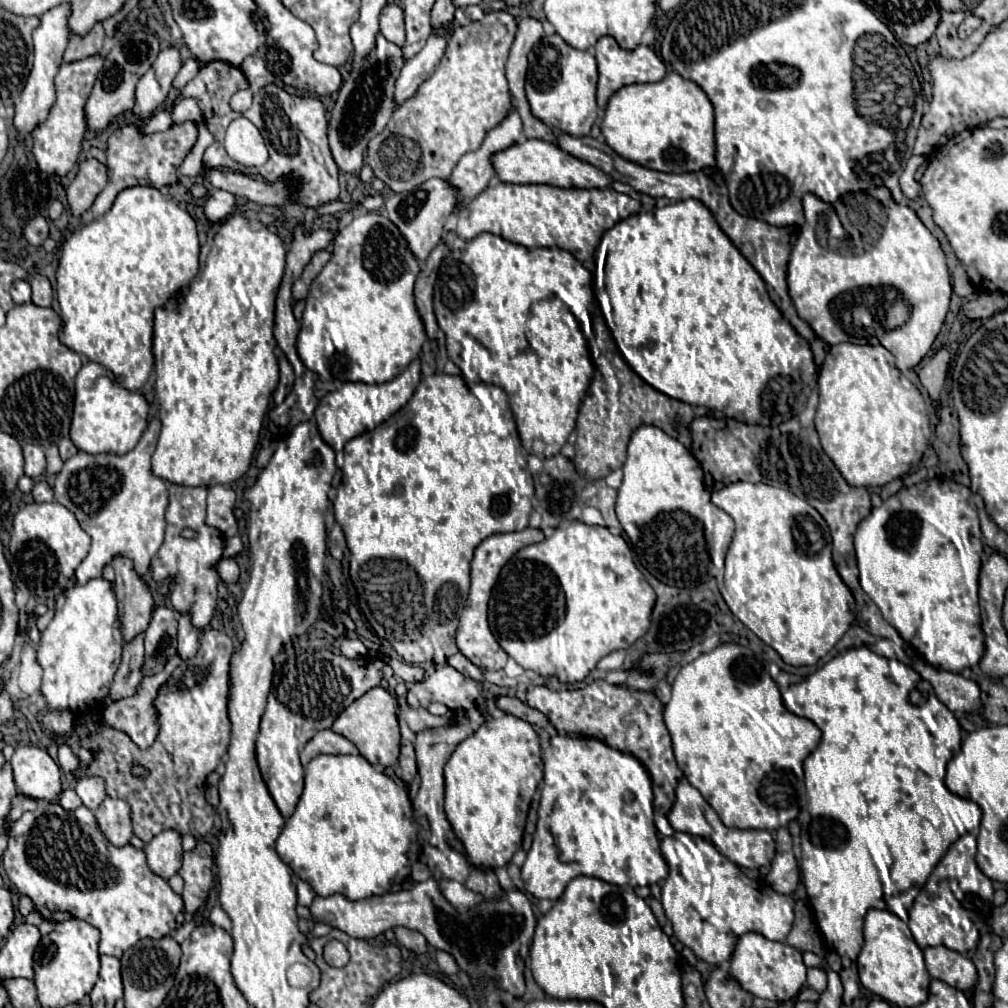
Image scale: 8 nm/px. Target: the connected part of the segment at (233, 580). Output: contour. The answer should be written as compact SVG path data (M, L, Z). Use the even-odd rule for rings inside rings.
M231 558L221 560L217 566L217 572L225 584L237 584L239 582L239 566Z

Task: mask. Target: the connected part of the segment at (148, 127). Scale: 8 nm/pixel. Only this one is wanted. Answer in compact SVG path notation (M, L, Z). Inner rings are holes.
M167 108L157 110L153 116L137 124L139 128L141 128L141 132L145 132L145 134L151 134L151 132L165 132L165 130L173 124L173 120L171 120L171 110L167 110Z

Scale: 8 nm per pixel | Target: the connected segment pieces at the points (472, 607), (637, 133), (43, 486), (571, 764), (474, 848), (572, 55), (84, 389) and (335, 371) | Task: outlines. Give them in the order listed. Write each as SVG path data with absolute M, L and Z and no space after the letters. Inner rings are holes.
M525 528L521 532L509 532L509 534L493 534L489 538L485 538L477 550L475 550L475 558L471 562L471 584L469 590L469 598L465 602L465 608L459 616L459 628L457 628L457 648L459 652L469 658L475 666L479 666L481 670L501 670L507 664L507 654L505 650L497 644L497 640L493 638L488 623L488 602L491 596L491 590L497 582L497 576L501 572L501 568L507 564L507 560L521 550L523 546L541 542L545 536L541 530L537 528Z
M669 72L653 84L631 84L617 90L605 108L601 132L623 158L659 172L695 172L715 166L713 104L699 84Z
M37 480L31 494L33 494L35 502L51 502L53 500L53 488L47 484L47 480Z
M553 736L551 738L551 742L549 742L549 746L545 748L545 752L543 752L543 764L545 764L545 780L543 780L543 792L541 792L541 798L539 802L539 820L537 820L537 832L535 832L535 838L533 838L533 846L531 846L531 850L527 852L527 858L525 858L525 864L523 864L523 868L521 868L521 878L523 878L523 882L525 882L525 890L527 892L531 892L535 898L539 898L539 900L543 900L543 898L547 898L547 900L557 900L561 894L563 894L563 890L565 890L565 886L567 886L567 882L569 880L573 880L575 876L593 876L593 878L599 878L599 880L603 880L603 882L609 882L609 884L617 884L617 886L653 886L653 884L657 884L659 880L663 880L665 876L667 876L667 862L663 860L663 856L661 856L661 850L659 850L659 836L657 836L657 828L655 828L654 823L654 806L653 802L651 802L651 810L653 810L653 822L651 820L647 820L645 818L645 814L643 814L643 810L641 810L641 804L639 804L639 800L633 796L633 792L629 790L629 786L627 786L627 782L623 780L623 776L621 776L621 772L619 772L619 768L617 768L617 762L635 762L635 774L639 774L639 768L641 768L641 774L647 774L645 770L643 770L643 766L639 764L639 760L635 760L633 756L629 756L629 754L623 754L623 752L619 752L619 750L615 750L615 748L611 748L611 746L607 746L605 742L601 742L601 740L597 740L597 738L573 738L573 736Z
M511 714L487 720L455 748L445 764L445 814L471 866L505 868L521 848L529 804L539 784L537 770L541 780L539 736L531 724Z
M557 34L543 36L529 54L529 70L527 70L527 100L531 104L531 112L549 122L553 128L569 134L569 136L587 136L591 126L597 120L597 64L591 52L581 52L569 46Z
M87 362L75 376L75 410L71 420L71 440L87 454L127 454L147 428L149 404L139 392L121 388L113 376L97 362Z
M361 212L335 236L331 260L319 272L305 298L305 310L297 336L297 352L303 364L317 372L321 380L339 382L389 382L415 360L425 342L425 328L415 310L413 282L421 270L399 228L379 212Z

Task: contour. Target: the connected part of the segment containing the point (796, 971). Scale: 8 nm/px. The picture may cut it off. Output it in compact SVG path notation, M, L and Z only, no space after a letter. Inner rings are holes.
M749 932L737 940L735 952L731 956L731 976L751 994L767 1000L791 1000L797 996L801 986L805 984L805 964L801 952L783 942L771 942L761 934Z

